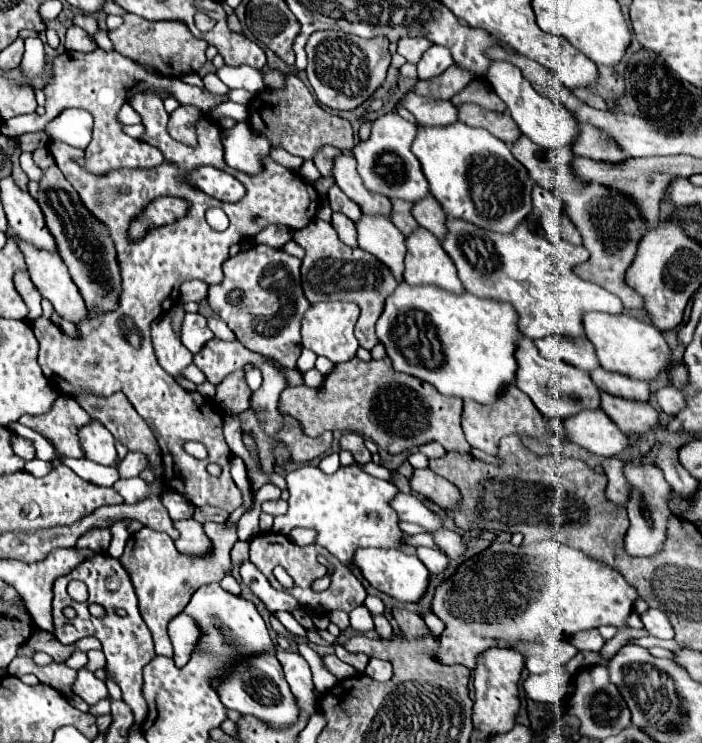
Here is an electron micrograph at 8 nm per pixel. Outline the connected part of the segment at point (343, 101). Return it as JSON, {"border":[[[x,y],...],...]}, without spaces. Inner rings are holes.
{"border":[[[334,29],[312,33],[306,43],[306,73],[318,103],[336,111],[352,111],[362,105],[386,79],[386,69],[390,65],[388,43],[390,41],[384,37],[362,39]]]}

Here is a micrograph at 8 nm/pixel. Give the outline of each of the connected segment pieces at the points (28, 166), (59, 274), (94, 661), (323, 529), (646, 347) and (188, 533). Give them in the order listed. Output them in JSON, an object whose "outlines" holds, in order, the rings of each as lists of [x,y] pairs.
{"outlines":[[[[22,153],[20,155],[20,167],[22,167],[22,171],[28,175],[28,179],[30,181],[36,181],[36,183],[40,183],[40,179],[42,179],[42,169],[32,161],[32,155],[30,153]]],[[[20,241],[18,247],[26,257],[30,279],[34,287],[42,293],[42,297],[46,297],[54,305],[56,313],[64,321],[70,321],[74,325],[82,323],[88,317],[88,309],[78,287],[70,279],[64,261],[58,255],[48,255],[46,251],[28,247]]],[[[88,651],[88,663],[86,663],[86,669],[88,671],[96,671],[96,669],[102,669],[106,665],[106,659],[104,659],[104,653],[102,651]]],[[[360,463],[350,467],[340,467],[336,473],[326,475],[320,467],[302,465],[286,475],[290,499],[288,513],[274,519],[274,531],[288,535],[294,527],[308,527],[316,531],[316,543],[324,547],[332,557],[336,557],[344,567],[354,565],[354,553],[360,547],[380,547],[398,549],[412,553],[414,547],[404,541],[406,533],[400,529],[398,513],[392,509],[390,501],[400,493],[390,481],[372,477],[362,469]]],[[[588,313],[584,315],[584,329],[586,329],[586,337],[596,347],[602,369],[606,371],[650,383],[664,371],[668,371],[672,363],[672,351],[664,341],[662,333],[656,327],[638,321],[628,313],[620,313],[620,315]]],[[[186,519],[186,521],[178,521],[176,529],[180,533],[180,537],[174,541],[176,549],[182,555],[192,555],[192,557],[202,557],[202,555],[210,555],[212,553],[212,541],[210,537],[204,533],[202,523],[198,523],[196,519]]]]}

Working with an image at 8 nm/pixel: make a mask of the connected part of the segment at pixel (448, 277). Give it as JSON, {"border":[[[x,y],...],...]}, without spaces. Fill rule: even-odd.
{"border":[[[418,227],[406,237],[406,247],[404,281],[408,285],[436,285],[456,295],[464,293],[456,265],[430,231]]]}

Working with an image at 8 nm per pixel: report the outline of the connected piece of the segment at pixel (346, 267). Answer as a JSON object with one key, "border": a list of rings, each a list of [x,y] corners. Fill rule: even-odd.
{"border":[[[312,219],[304,229],[296,229],[292,233],[292,239],[306,249],[306,257],[302,259],[302,287],[306,299],[310,303],[320,303],[320,301],[356,303],[360,307],[360,317],[354,329],[358,343],[364,349],[372,349],[374,345],[378,345],[380,339],[374,333],[374,325],[382,315],[386,297],[392,295],[392,291],[398,285],[390,269],[384,267],[384,263],[380,263],[374,255],[344,245],[338,239],[332,225],[322,219]]]}

